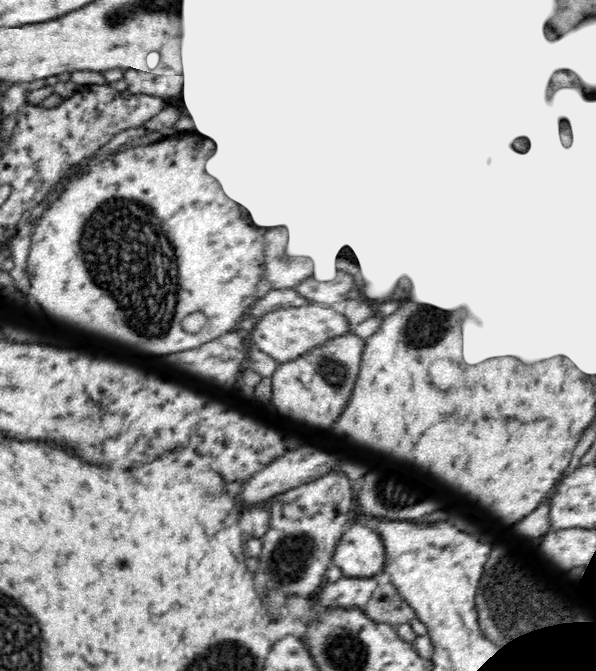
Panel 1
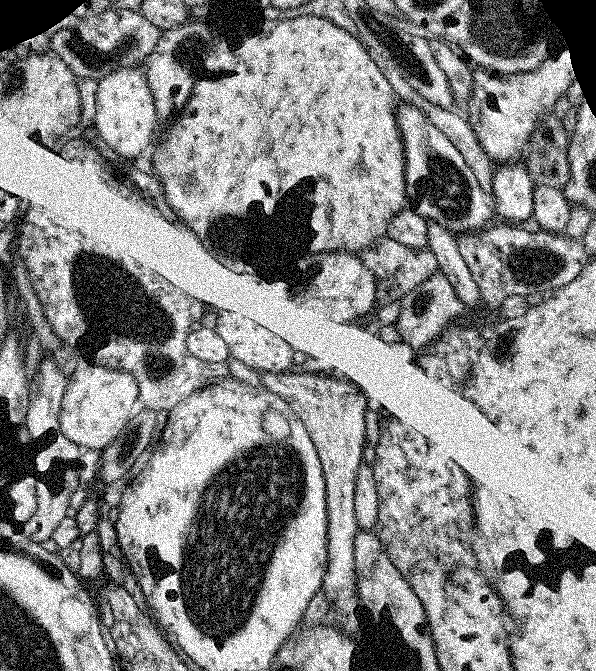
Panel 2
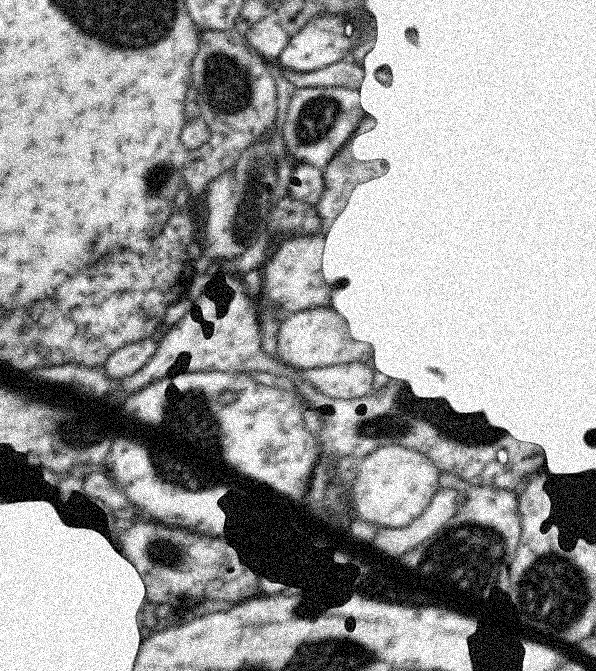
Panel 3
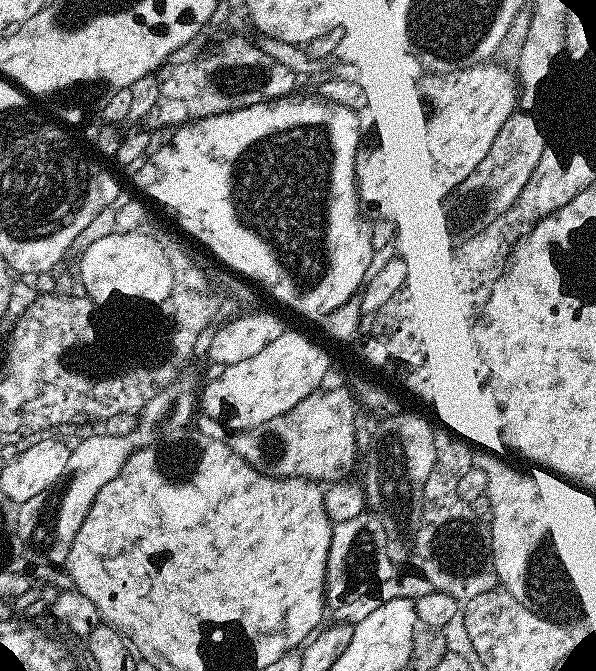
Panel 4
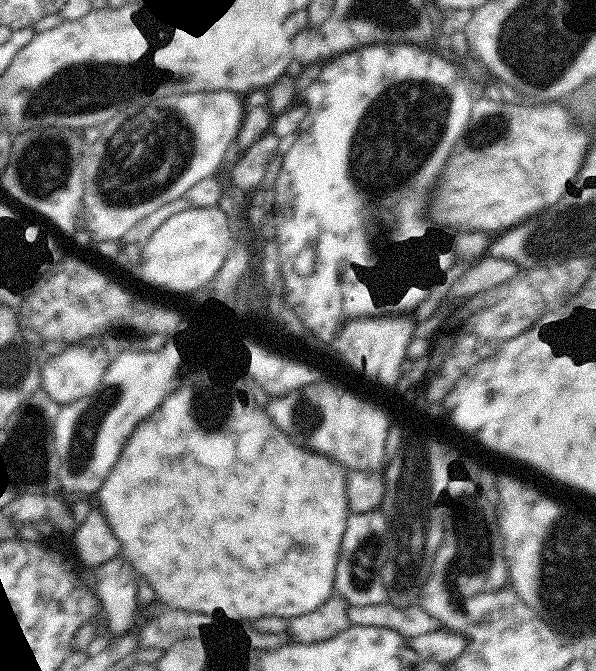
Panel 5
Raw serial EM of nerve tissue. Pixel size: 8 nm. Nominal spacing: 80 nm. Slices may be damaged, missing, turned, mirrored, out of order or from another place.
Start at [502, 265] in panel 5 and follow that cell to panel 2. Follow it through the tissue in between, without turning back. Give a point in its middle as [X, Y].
[367, 493]

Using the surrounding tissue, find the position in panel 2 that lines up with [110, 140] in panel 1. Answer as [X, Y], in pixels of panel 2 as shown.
[152, 629]

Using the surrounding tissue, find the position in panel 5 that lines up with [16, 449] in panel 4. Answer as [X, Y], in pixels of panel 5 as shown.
[54, 354]

